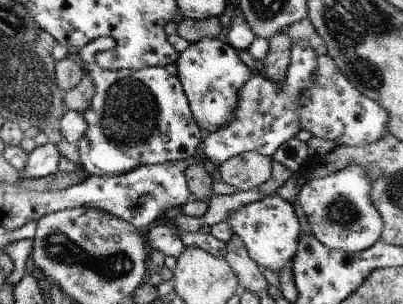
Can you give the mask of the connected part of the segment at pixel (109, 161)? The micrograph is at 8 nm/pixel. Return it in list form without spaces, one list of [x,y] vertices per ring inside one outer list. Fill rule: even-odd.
[[[101,37],[90,44],[85,44],[76,56],[76,59],[82,62],[84,72],[93,80],[93,99],[90,108],[82,113],[83,120],[87,124],[87,132],[76,145],[81,158],[79,168],[86,175],[113,177],[125,175],[125,172],[132,172],[141,166],[187,160],[191,156],[196,156],[203,132],[193,117],[180,78],[169,74],[165,67],[153,66],[135,72],[126,69],[111,71],[97,66],[95,54],[100,50],[109,50],[115,46],[116,41],[112,37]]]

